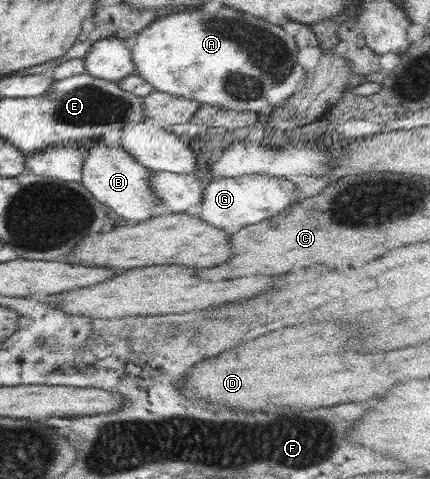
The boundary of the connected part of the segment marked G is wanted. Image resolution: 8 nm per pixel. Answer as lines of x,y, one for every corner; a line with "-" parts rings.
247,174
214,179
207,182
201,202
197,206
188,208
185,213
232,234
241,230
242,227
257,224
285,210
294,203
293,198
299,193
300,189
297,185
291,183
286,177

